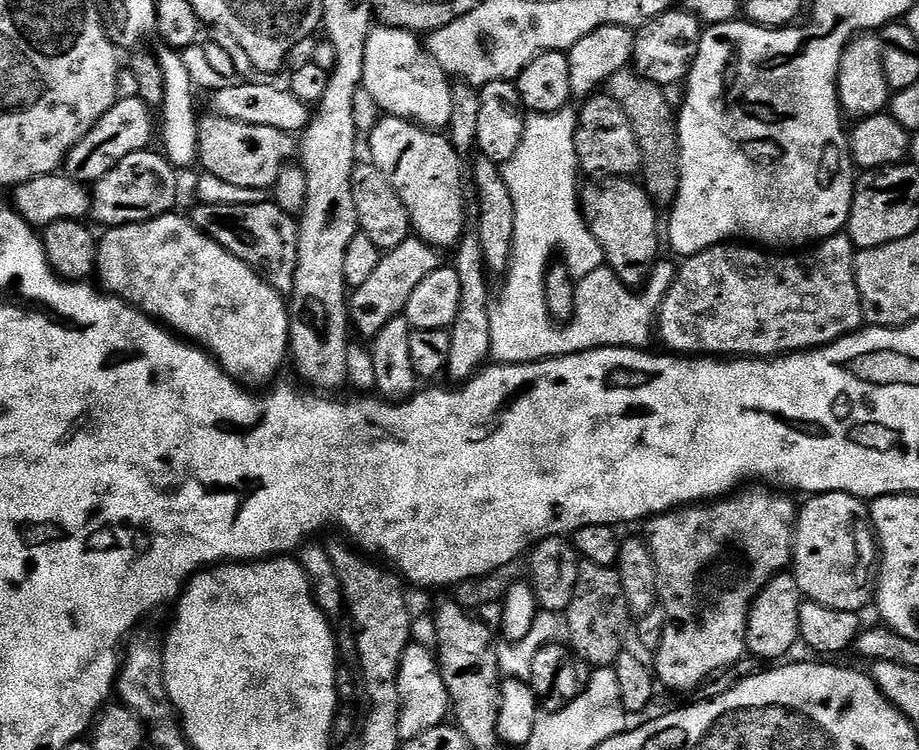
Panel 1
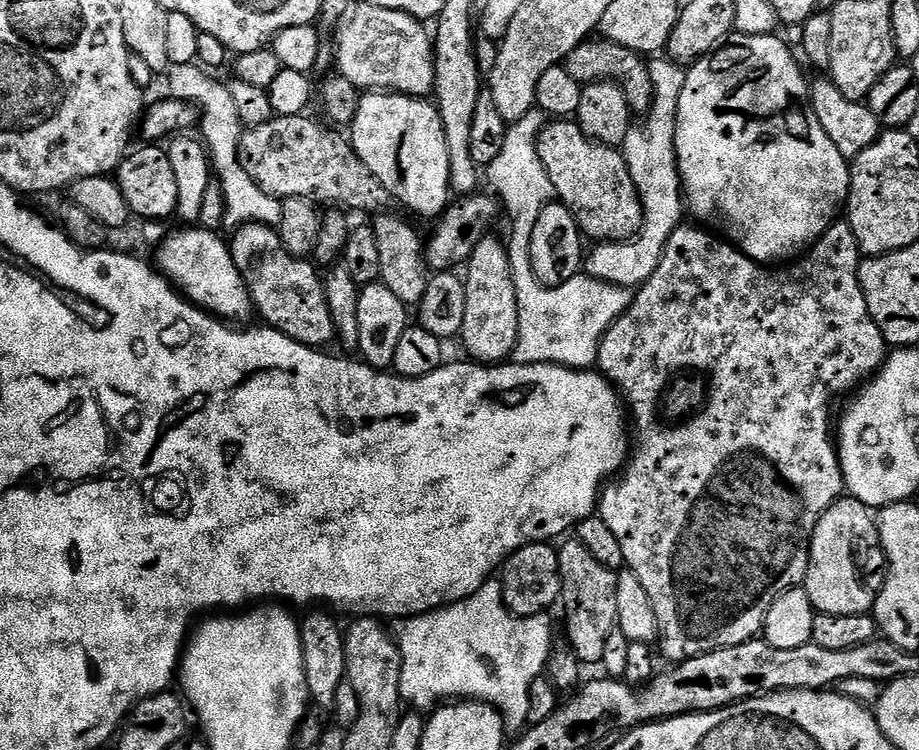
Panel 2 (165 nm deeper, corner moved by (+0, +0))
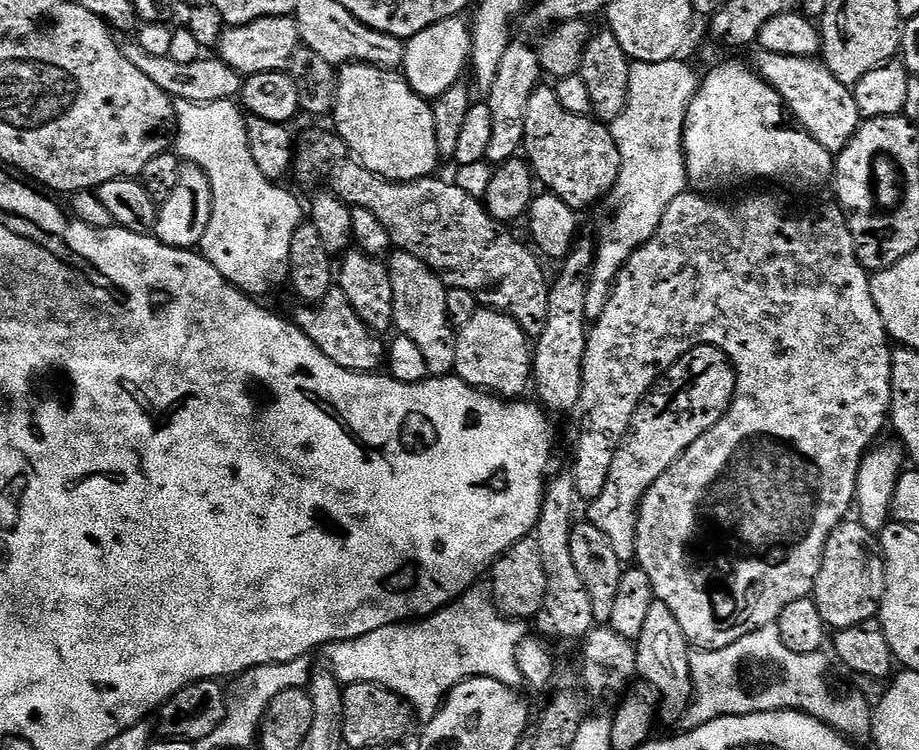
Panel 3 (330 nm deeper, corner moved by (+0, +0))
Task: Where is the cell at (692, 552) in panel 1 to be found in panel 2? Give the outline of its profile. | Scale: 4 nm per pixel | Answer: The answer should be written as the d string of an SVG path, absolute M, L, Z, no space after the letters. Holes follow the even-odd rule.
M847 222L831 224L824 237L817 240L803 258L787 266L758 264L727 239L717 238L703 227L695 227L681 226L674 230L674 234L670 234L670 242L666 242L666 250L662 254L662 262L658 262L658 270L654 270L648 281L635 289L632 304L606 330L601 340L598 361L599 371L616 385L625 403L630 405L630 420L634 425L634 451L622 475L612 482L617 484L609 483L601 491L598 515L614 533L614 538L618 538L618 546L622 546L627 567L638 574L638 582L642 582L642 586L646 586L646 594L650 594L654 615L658 617L658 648L659 651L660 648L664 651L666 659L672 660L668 662L689 660L719 648L738 646L747 640L757 639L764 627L766 610L774 606L774 598L778 598L778 594L786 590L803 585L804 579L808 577L808 559L814 530L822 514L826 514L828 507L846 492L844 475L840 469L840 454L837 445L833 443L834 428L833 425L832 428L828 425L828 403L843 392L855 393L865 381L880 371L886 359L884 335L882 330L878 330L874 318L870 318L870 310L862 294L862 253L854 238L854 230ZM689 370L696 374L708 372L710 387L706 392L706 403L695 415L685 419L688 420L685 424L663 428L660 416L652 404L659 400L661 403L673 379Z

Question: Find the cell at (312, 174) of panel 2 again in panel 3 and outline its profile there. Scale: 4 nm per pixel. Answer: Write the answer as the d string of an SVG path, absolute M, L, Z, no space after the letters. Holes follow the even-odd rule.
M332 130L308 132L301 140L299 137L294 161L295 176L300 184L320 184L316 186L323 186L352 208L370 210L370 214L374 214L374 218L378 218L378 222L386 226L386 234L390 234L393 245L399 251L414 254L414 258L426 262L426 266L430 266L432 273L442 281L445 288L475 292L481 305L493 308L495 312L506 312L510 318L514 318L514 322L518 322L518 326L522 326L522 330L530 338L539 336L544 329L550 280L547 275L544 277L544 272L540 269L541 261L537 253L527 243L524 245L511 232L511 227L495 220L488 213L483 199L466 193L459 183L447 184L444 180L436 180L437 178L388 180L365 168L348 151L342 137Z

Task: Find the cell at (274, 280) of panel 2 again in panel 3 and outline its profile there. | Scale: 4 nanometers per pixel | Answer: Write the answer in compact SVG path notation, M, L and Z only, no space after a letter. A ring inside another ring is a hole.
M333 286L319 304L300 306L296 316L294 315L294 322L304 331L306 338L310 338L310 342L314 342L314 346L318 346L318 350L322 350L326 358L330 358L330 362L346 370L375 373L379 369L376 367L385 363L385 341L380 341L383 339L371 332L362 318L358 318L358 314L354 314L354 306L350 306L346 294L342 294L338 286Z

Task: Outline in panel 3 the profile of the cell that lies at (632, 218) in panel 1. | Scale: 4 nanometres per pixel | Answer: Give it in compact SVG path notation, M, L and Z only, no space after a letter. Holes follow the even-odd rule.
M538 86L534 90L534 94L530 98L530 102L526 106L526 130L524 131L524 147L522 149L523 155L526 157L529 166L532 167L532 175L536 177L537 181L541 185L544 184L549 193L558 198L562 198L562 202L566 202L566 206L575 208L577 210L583 210L583 208L588 208L591 204L596 204L608 191L615 189L620 183L620 167L622 166L622 158L618 154L618 146L614 142L612 137L612 129L607 123L601 122L591 115L579 116L578 114L570 114L570 110L565 110L562 106L562 102L558 102L558 94L556 93L555 87L548 86Z

